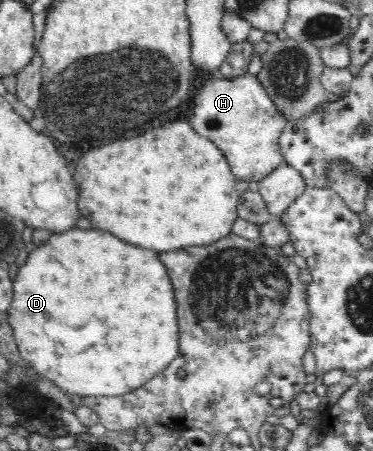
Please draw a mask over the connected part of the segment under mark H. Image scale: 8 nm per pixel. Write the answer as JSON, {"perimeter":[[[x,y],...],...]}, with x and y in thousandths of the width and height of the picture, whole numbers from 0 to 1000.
{"perimeter":[[[662,162],[617,173],[571,171],[534,193],[517,224],[523,237],[517,237],[509,275],[534,299],[576,315],[576,322],[609,350],[622,386],[638,401],[700,401],[716,392],[718,384],[764,359],[764,346],[753,337],[751,304],[767,282],[769,266],[748,251],[732,224],[721,222],[684,166]]]}

